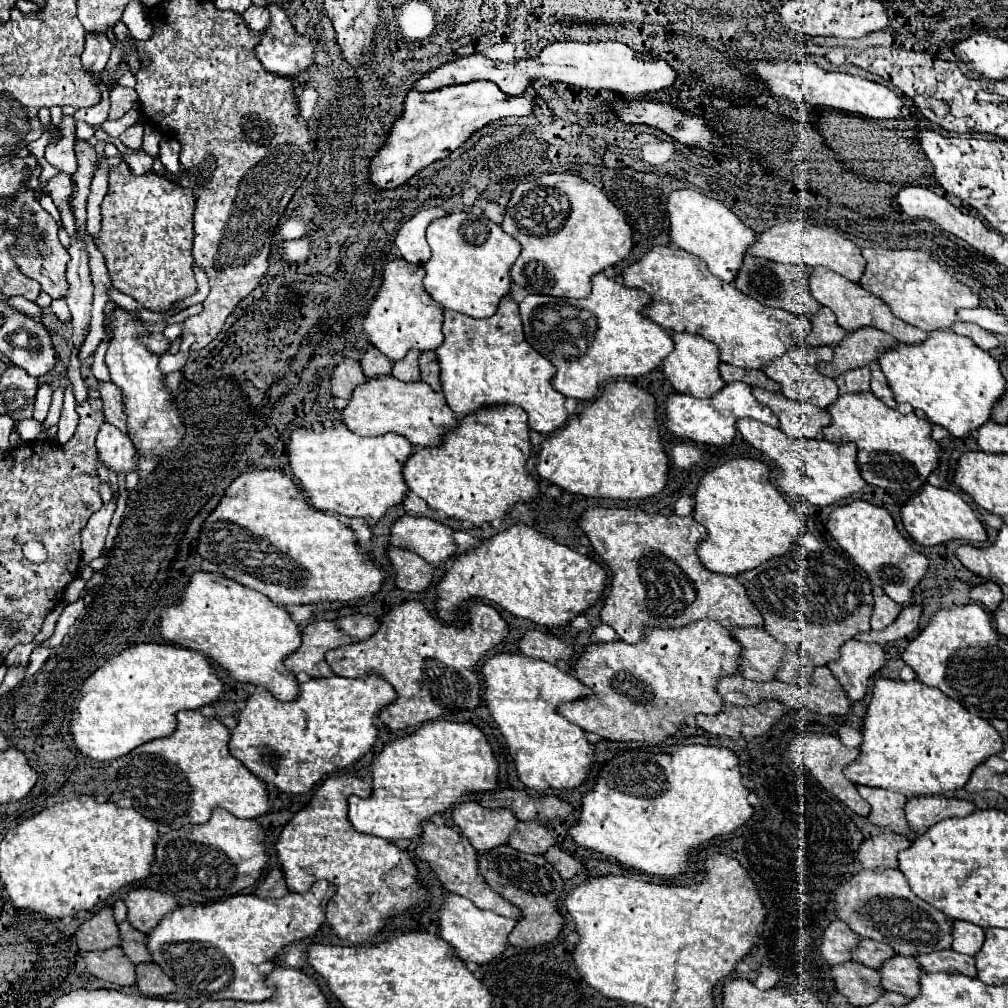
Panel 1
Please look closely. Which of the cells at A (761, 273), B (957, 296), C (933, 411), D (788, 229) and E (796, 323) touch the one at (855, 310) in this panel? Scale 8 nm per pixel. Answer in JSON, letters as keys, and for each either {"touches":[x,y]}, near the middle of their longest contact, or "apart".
{"A":{"touches":[811,291]},"B":{"touches":[891,309]},"C":{"touches":[914,344]},"D":{"touches":[835,272]},"E":"apart"}

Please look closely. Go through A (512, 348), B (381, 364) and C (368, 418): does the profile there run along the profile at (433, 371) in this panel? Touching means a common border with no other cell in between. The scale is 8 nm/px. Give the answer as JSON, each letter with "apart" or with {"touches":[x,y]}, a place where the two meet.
{"A":{"touches":[439,370]},"B":"apart","C":{"touches":[430,386]}}

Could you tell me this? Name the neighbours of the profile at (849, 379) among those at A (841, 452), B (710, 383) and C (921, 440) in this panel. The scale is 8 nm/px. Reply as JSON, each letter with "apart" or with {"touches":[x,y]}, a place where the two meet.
{"A":"apart","B":"apart","C":{"touches":[854,393]}}

